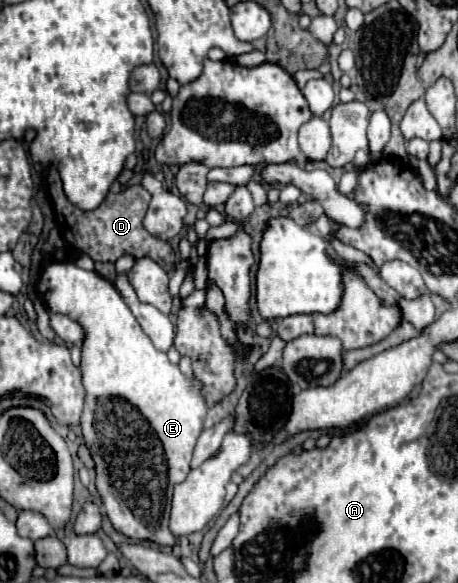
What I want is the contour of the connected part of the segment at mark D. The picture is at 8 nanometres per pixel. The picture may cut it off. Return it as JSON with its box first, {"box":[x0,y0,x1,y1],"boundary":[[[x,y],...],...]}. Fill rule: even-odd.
{"box":[45,167,171,263],"boundary":[[[47,167],[45,183],[47,183],[47,193],[53,201],[57,227],[59,227],[63,239],[69,245],[87,253],[93,261],[115,263],[121,255],[131,255],[135,259],[139,259],[139,257],[161,259],[161,251],[171,249],[167,241],[161,241],[161,239],[153,237],[151,233],[147,233],[147,229],[143,229],[143,217],[145,217],[149,201],[151,201],[151,195],[147,193],[147,189],[143,189],[143,185],[131,185],[117,195],[109,193],[105,197],[105,201],[95,211],[81,211],[67,201],[65,193],[63,193],[63,187],[61,187],[59,173],[57,173],[55,167]]]}

